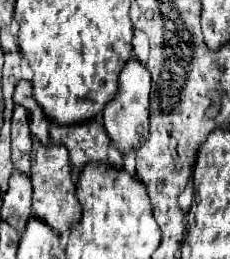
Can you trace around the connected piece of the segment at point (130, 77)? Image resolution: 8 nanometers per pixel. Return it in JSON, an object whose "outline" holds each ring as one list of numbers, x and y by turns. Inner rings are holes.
{"outline":[[129,58,119,74,119,90,113,100,109,100,103,108,101,122,109,134,109,138,117,144,117,148,125,154,131,148,137,148,141,140,147,138,149,128,149,92,151,92,151,74,143,62,137,58]]}

